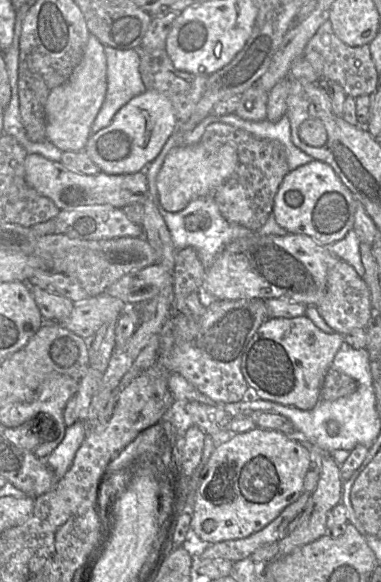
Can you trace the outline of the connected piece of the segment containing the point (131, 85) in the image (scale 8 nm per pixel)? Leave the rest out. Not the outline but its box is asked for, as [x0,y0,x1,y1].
[91,45,147,134]

